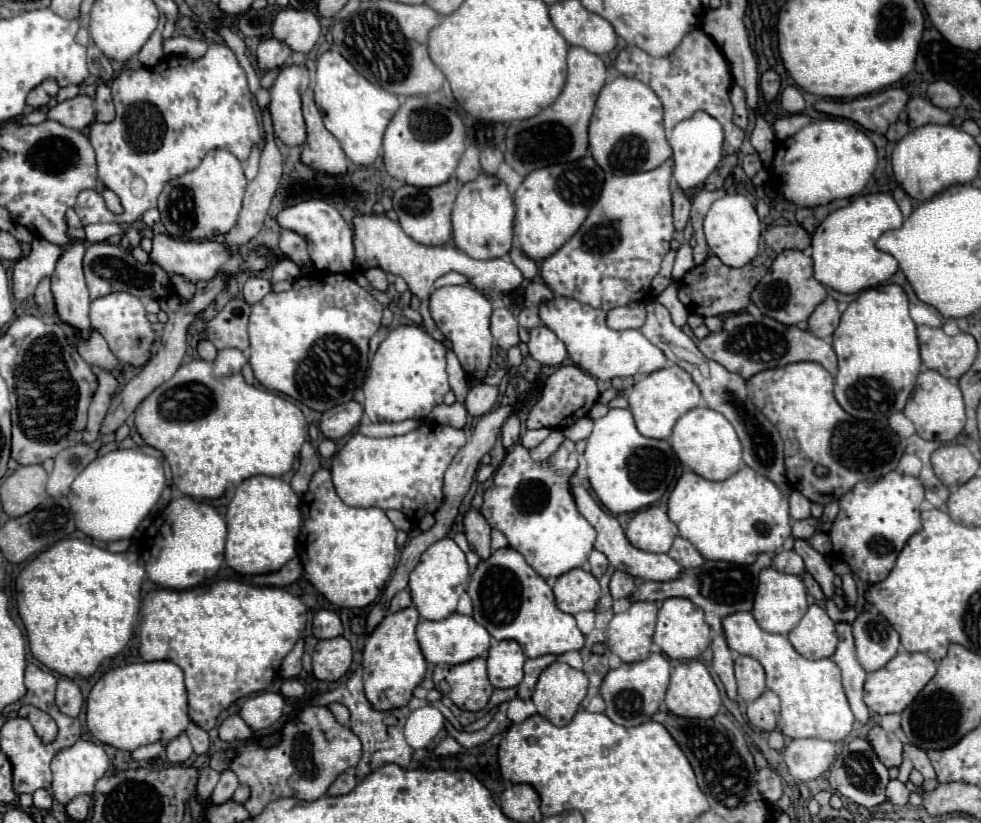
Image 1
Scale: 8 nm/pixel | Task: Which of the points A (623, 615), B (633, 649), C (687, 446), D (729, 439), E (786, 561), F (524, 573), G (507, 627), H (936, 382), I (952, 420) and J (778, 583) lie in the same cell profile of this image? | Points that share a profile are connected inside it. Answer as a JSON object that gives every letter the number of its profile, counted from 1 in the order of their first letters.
{"A":1,"B":1,"C":2,"D":2,"E":3,"F":4,"G":4,"H":5,"I":5,"J":6}

